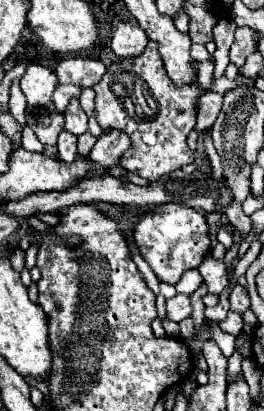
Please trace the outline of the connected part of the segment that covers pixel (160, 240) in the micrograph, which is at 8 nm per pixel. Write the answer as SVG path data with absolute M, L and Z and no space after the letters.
M163 204L143 214L135 226L135 242L139 246L141 256L157 274L157 278L167 284L177 284L183 272L199 268L207 252L211 250L209 226L205 216L193 208L179 204Z

